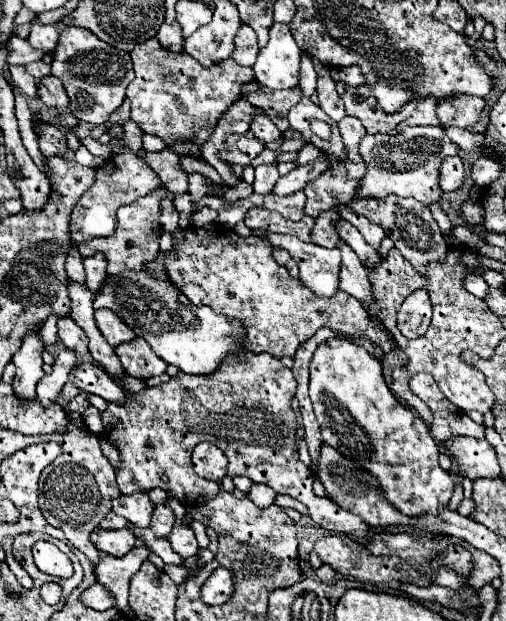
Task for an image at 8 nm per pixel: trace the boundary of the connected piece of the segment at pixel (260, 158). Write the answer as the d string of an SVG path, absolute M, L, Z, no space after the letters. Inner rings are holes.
M264 149L260 155L256 155L252 161L252 167L258 167L258 165L270 165L270 163L276 163L276 157L280 155L280 149L278 151L272 151L272 149Z

